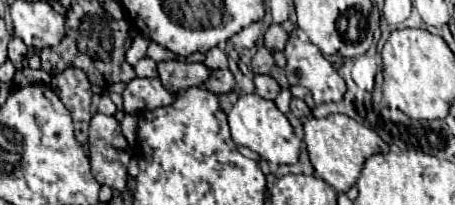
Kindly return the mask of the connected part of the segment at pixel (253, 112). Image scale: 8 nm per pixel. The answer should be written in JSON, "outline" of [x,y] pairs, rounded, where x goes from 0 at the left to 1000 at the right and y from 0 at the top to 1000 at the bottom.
{"outline":[[[530,459],[499,556],[499,595],[508,624],[508,673],[525,712],[543,712],[565,741],[578,780],[596,800],[648,800],[657,771],[662,683],[648,663],[626,556],[604,517],[604,498],[569,478],[569,459]]]}

